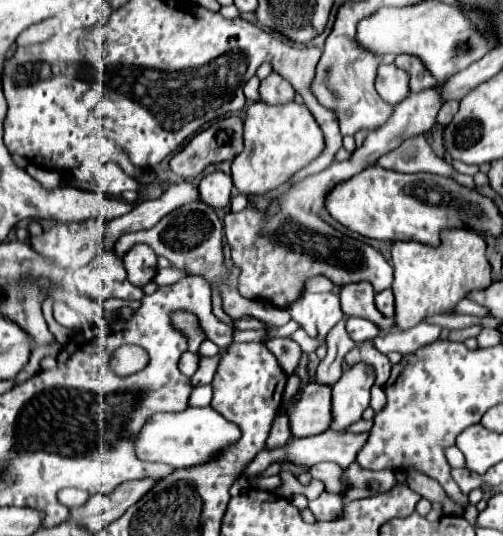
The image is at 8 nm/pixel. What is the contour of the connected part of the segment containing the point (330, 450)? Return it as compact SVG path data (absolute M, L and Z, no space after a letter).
M325 430L325 434L321 432L321 434L317 434L317 436L307 436L307 438L293 438L293 440L289 440L283 448L273 448L273 450L263 448L263 450L245 466L245 470L243 470L241 476L245 476L245 478L259 476L261 472L265 472L265 470L267 470L271 464L275 464L275 462L279 462L279 464L289 462L289 464L303 466L303 468L311 468L311 466L315 466L315 464L319 464L319 462L335 462L337 466L347 468L347 466L355 460L357 450L361 450L361 446L365 444L365 438L367 438L367 434L349 434L349 432L347 432L347 434L337 434L337 432L333 432L333 430Z

